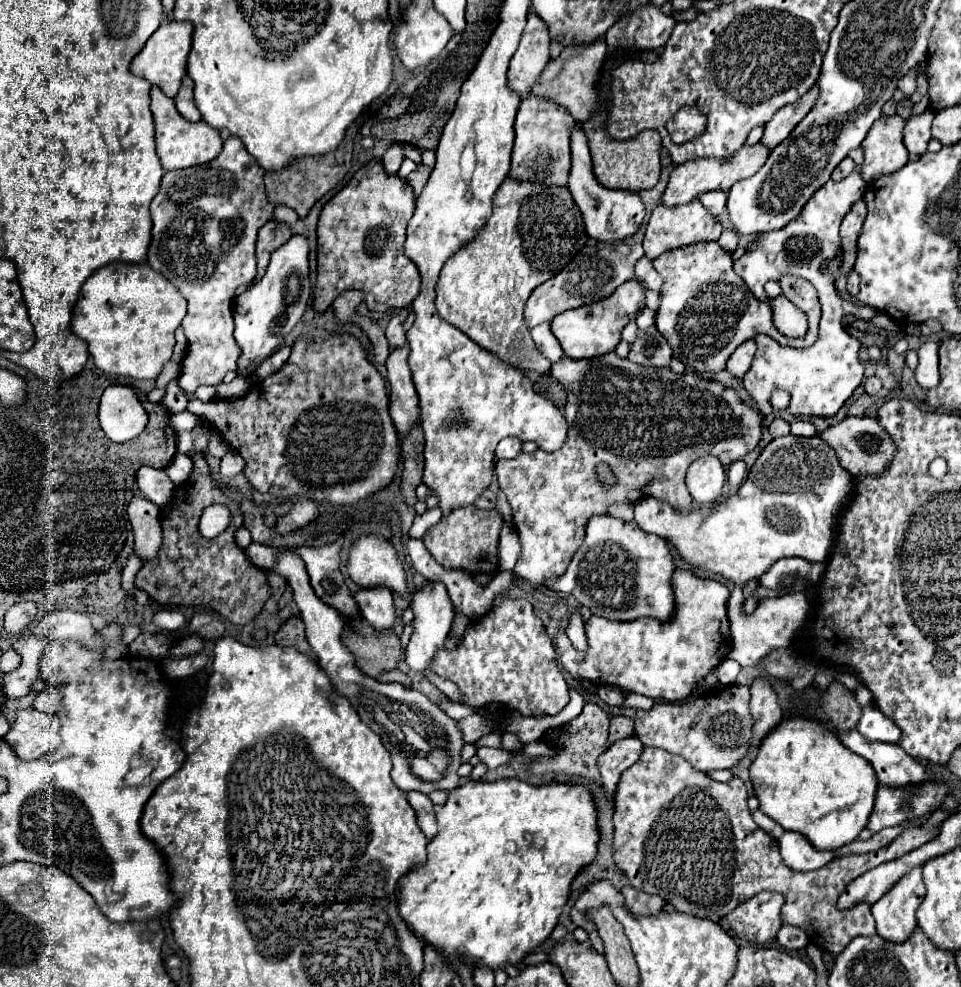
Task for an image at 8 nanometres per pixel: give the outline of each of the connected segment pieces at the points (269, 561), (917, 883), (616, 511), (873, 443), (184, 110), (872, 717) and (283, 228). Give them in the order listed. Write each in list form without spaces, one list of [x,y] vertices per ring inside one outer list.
[[[251,543],[247,547],[247,555],[249,559],[264,570],[272,570],[277,559],[278,548],[261,543]]]
[[[921,867],[905,873],[873,907],[873,917],[877,921],[877,933],[891,941],[907,941],[917,927],[915,911],[925,897],[925,885],[921,877]]]
[[[615,503],[615,505],[609,505],[607,513],[611,517],[619,517],[619,519],[631,521],[633,519],[633,505],[629,505],[629,503]]]
[[[849,415],[843,421],[833,423],[823,431],[817,431],[817,435],[823,441],[827,441],[827,445],[831,445],[831,449],[835,449],[839,463],[851,475],[867,473],[867,475],[875,477],[879,473],[883,473],[883,469],[889,465],[891,457],[895,455],[895,445],[891,441],[891,437],[881,429],[879,421],[873,419],[873,417],[853,417],[853,415]]]
[[[183,77],[183,85],[179,89],[179,95],[175,97],[175,105],[177,105],[177,111],[189,119],[189,121],[201,121],[201,113],[195,105],[195,99],[193,99],[193,81],[191,77]]]
[[[867,705],[861,709],[857,731],[871,741],[883,743],[897,743],[901,737],[901,729],[889,717],[885,717],[875,705]]]
[[[271,221],[267,223],[261,231],[259,231],[259,239],[257,239],[257,277],[255,281],[259,281],[269,265],[271,253],[275,249],[279,249],[283,243],[287,243],[291,239],[291,229],[287,223],[277,223]]]

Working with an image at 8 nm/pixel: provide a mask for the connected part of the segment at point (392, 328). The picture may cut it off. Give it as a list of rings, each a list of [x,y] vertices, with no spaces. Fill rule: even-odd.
[[[407,305],[407,307],[403,307],[397,315],[391,317],[391,321],[389,321],[387,329],[385,329],[385,335],[387,335],[387,341],[389,341],[389,347],[391,347],[391,349],[395,349],[395,347],[403,347],[403,345],[407,343],[403,323],[405,323],[405,319],[407,319],[407,315],[409,315],[411,311],[413,311],[411,305]]]

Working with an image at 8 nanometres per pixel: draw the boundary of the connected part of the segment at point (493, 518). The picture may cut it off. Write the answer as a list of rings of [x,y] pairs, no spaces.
[[[467,505],[463,509],[451,511],[437,525],[433,525],[425,533],[423,541],[427,551],[433,555],[433,559],[447,569],[465,569],[469,573],[479,573],[483,567],[483,573],[491,573],[499,569],[497,543],[499,543],[501,523],[503,519],[495,509],[479,511],[477,507]]]

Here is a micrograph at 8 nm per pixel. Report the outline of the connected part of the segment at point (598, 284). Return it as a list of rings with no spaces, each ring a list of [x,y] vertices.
[[[597,245],[597,247],[585,247],[581,253],[573,257],[573,261],[557,273],[553,279],[545,281],[543,285],[535,287],[531,297],[527,299],[525,307],[525,321],[527,327],[535,327],[541,323],[551,321],[555,315],[575,309],[581,305],[589,305],[593,301],[601,301],[609,297],[621,283],[629,281],[633,277],[633,265],[637,259],[643,257],[641,245]]]

